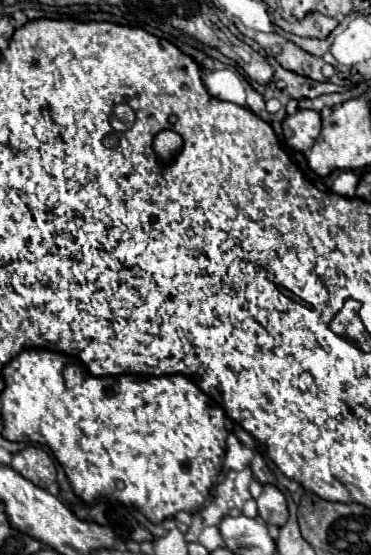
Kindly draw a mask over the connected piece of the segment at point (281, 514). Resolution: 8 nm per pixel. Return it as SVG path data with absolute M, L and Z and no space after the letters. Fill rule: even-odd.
M264 485L264 491L256 499L256 503L258 503L258 515L266 523L282 527L288 521L288 503L286 503L286 497L274 485Z

